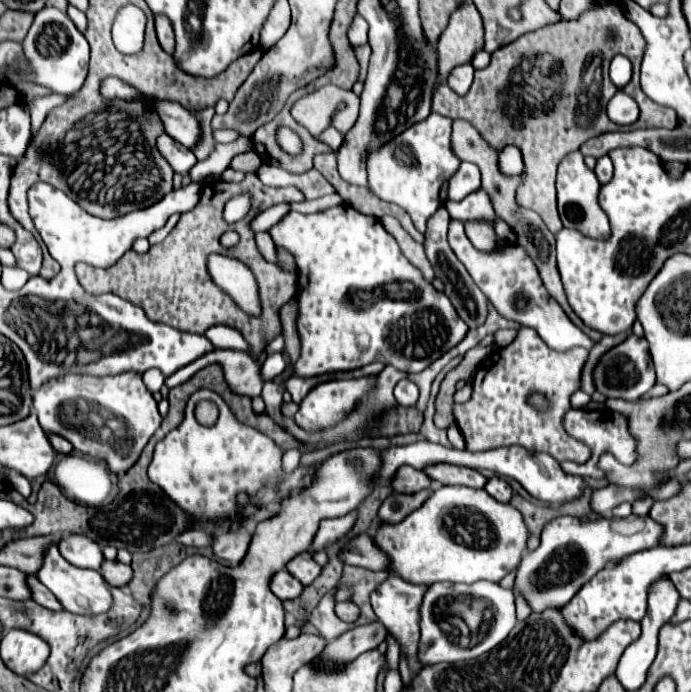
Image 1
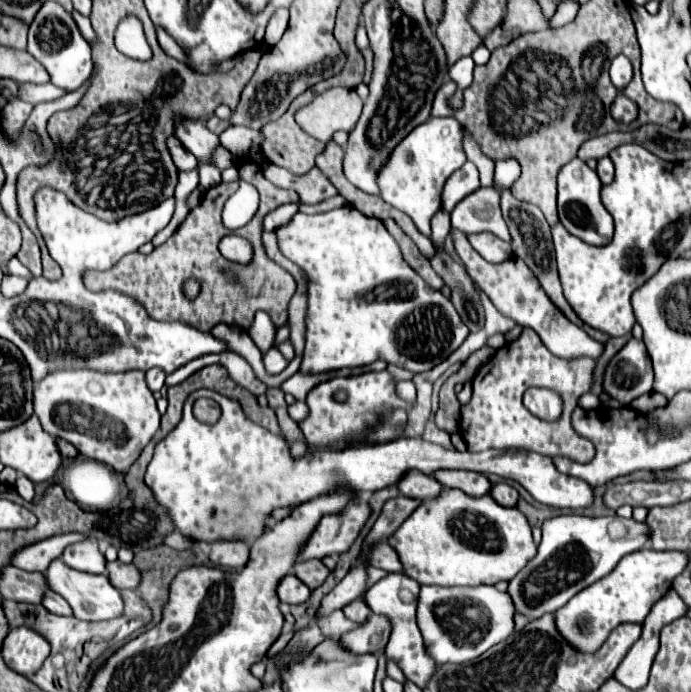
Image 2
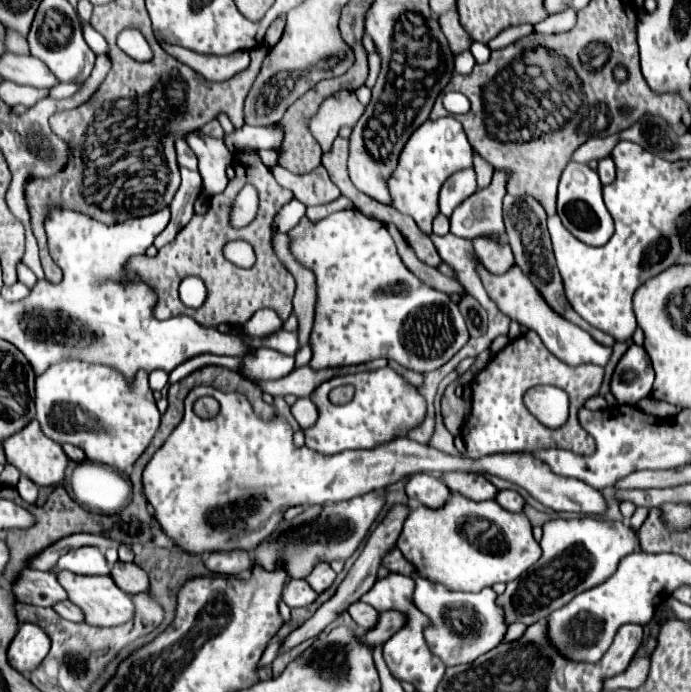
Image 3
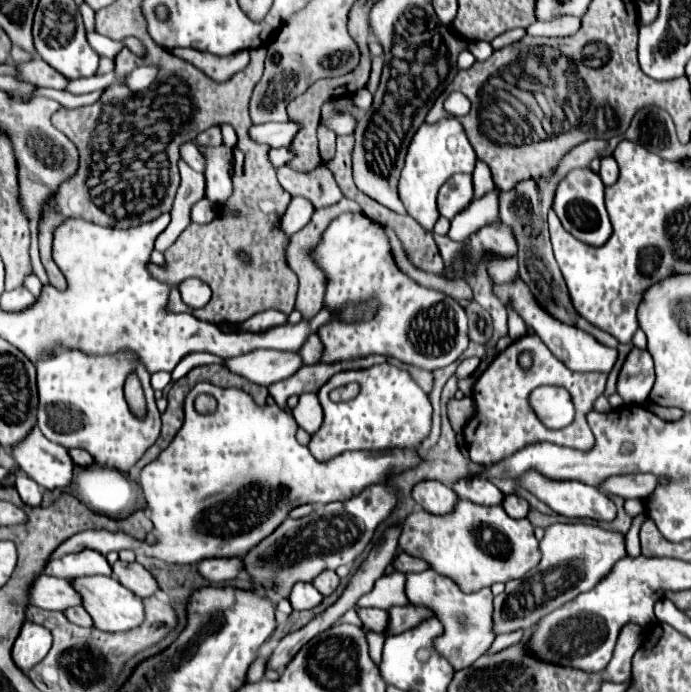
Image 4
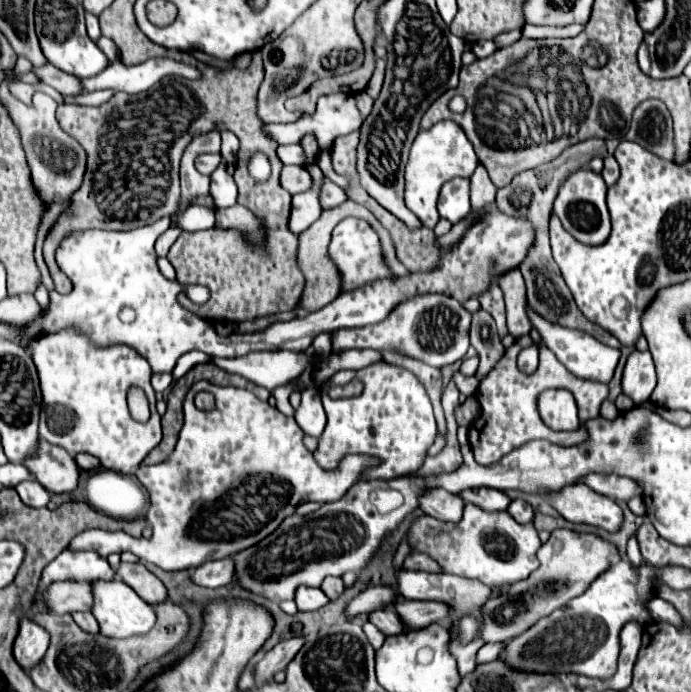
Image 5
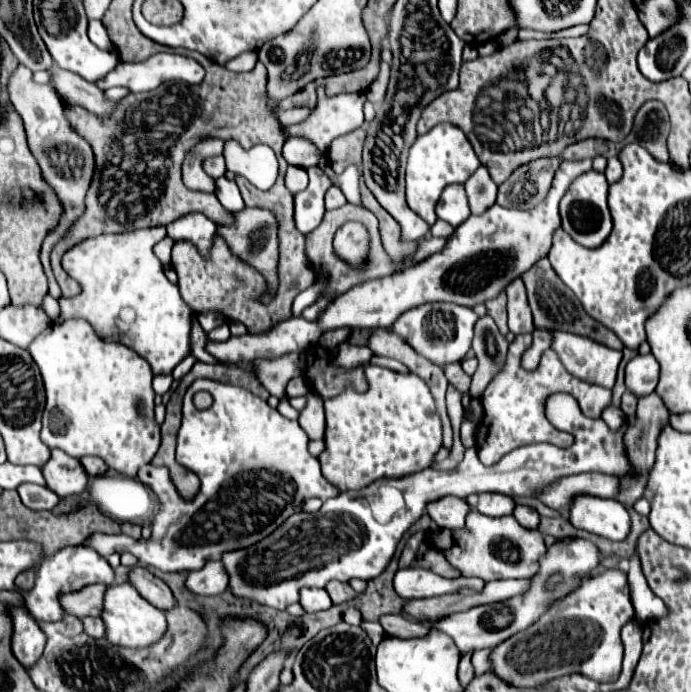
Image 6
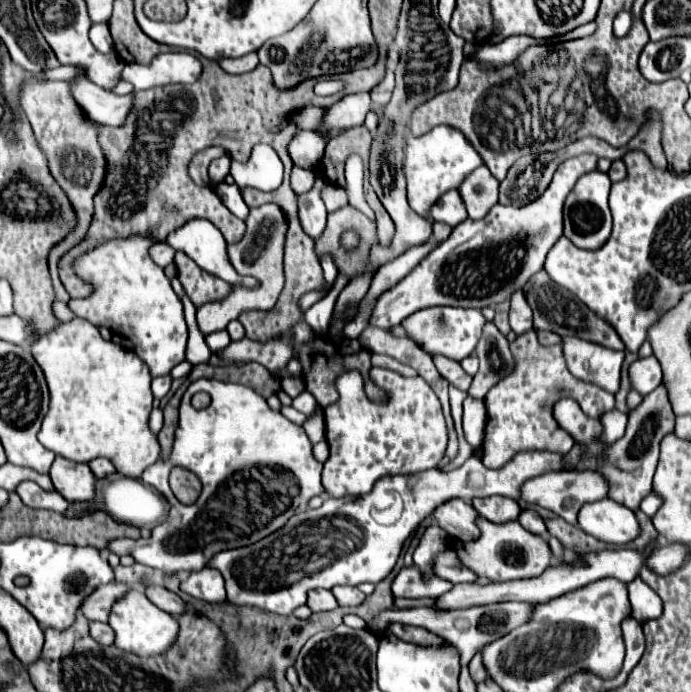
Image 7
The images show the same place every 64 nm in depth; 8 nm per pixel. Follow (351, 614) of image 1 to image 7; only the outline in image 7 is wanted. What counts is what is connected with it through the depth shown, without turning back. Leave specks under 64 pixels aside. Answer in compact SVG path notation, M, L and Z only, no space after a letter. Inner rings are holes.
M392 624L388 628L388 632L392 632L396 638L404 640L404 642L416 642L422 646L430 646L430 644L442 644L444 640L438 638L436 634L432 634L430 630L424 630L420 626L400 626L400 624Z

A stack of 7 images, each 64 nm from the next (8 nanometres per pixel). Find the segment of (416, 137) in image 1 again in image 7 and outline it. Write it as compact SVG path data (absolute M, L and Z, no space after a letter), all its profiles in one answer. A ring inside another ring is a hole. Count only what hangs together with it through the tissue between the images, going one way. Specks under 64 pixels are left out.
M436 126L424 136L410 136L406 148L406 180L408 180L408 204L410 208L428 218L428 210L432 204L452 188L458 188L462 180L474 170L482 166L480 154L472 148L472 144L464 138L464 134L452 126Z

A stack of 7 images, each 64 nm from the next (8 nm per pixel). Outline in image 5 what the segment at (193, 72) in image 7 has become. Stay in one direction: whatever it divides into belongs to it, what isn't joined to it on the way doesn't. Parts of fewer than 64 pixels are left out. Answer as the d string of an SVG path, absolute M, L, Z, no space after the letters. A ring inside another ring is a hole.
M152 58L136 66L124 66L120 60L116 60L112 66L108 66L100 74L80 80L80 86L84 86L84 92L112 88L128 94L138 94L138 92L146 92L160 78L168 74L178 74L194 80L198 76L198 70L192 66L174 62L170 58Z

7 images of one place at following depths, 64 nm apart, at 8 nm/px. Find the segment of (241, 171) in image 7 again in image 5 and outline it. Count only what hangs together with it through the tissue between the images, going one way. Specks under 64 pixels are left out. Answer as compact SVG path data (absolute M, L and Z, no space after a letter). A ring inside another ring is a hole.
M224 130L222 132L222 158L228 162L228 166L234 166L238 160L238 138L236 134ZM256 154L256 156L250 160L248 168L250 168L250 174L252 174L256 180L266 180L271 174L270 162L268 162L262 154Z

